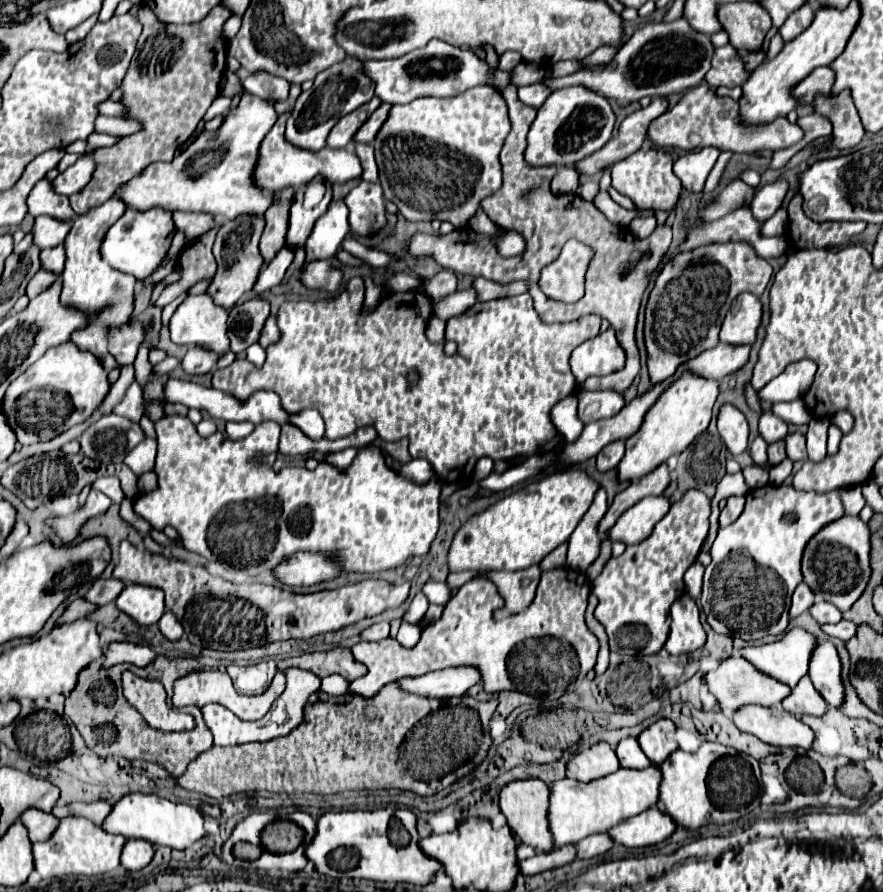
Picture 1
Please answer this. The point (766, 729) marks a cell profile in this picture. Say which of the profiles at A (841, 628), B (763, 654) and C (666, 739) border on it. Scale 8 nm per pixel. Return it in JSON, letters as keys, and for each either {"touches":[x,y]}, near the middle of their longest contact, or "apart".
{"A":"apart","B":"apart","C":"apart"}

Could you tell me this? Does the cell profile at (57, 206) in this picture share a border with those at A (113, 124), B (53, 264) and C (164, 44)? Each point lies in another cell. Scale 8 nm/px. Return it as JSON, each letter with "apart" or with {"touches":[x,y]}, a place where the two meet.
{"A":"apart","B":"apart","C":{"touches":[71,207]}}

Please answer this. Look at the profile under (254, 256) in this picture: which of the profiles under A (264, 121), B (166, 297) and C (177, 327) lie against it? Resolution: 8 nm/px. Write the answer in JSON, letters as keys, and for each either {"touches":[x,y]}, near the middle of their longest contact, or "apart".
{"A":{"touches":[243,214]},"B":{"touches":[212,251]},"C":{"touches":[217,303]}}

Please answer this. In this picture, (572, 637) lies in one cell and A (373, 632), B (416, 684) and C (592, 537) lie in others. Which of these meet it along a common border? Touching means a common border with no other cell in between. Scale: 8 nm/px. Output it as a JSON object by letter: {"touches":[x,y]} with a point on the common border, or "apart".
{"A":{"touches":[374,640]},"B":{"touches":[442,669]},"C":{"touches":[575,569]}}

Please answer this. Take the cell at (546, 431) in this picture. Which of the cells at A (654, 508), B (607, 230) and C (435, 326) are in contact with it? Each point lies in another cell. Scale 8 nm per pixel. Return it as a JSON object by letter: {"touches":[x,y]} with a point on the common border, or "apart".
{"A":"apart","B":{"touches":[558,322]},"C":{"touches":[427,336]}}

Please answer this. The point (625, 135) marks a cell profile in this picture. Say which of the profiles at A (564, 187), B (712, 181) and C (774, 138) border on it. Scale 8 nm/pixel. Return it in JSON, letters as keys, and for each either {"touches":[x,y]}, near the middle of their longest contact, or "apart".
{"A":{"touches":[578,171]},"B":"apart","C":{"touches":[651,122]}}

